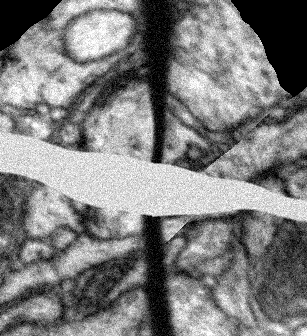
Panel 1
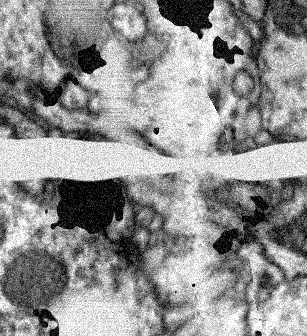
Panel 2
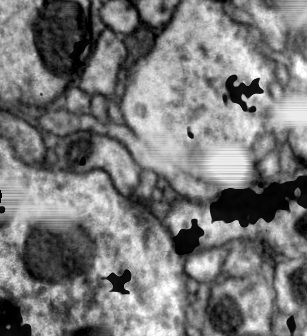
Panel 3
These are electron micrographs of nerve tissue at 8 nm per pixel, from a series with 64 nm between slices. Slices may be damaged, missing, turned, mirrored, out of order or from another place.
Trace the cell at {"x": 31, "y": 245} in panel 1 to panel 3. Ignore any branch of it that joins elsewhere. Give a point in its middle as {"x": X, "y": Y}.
{"x": 79, "y": 104}

